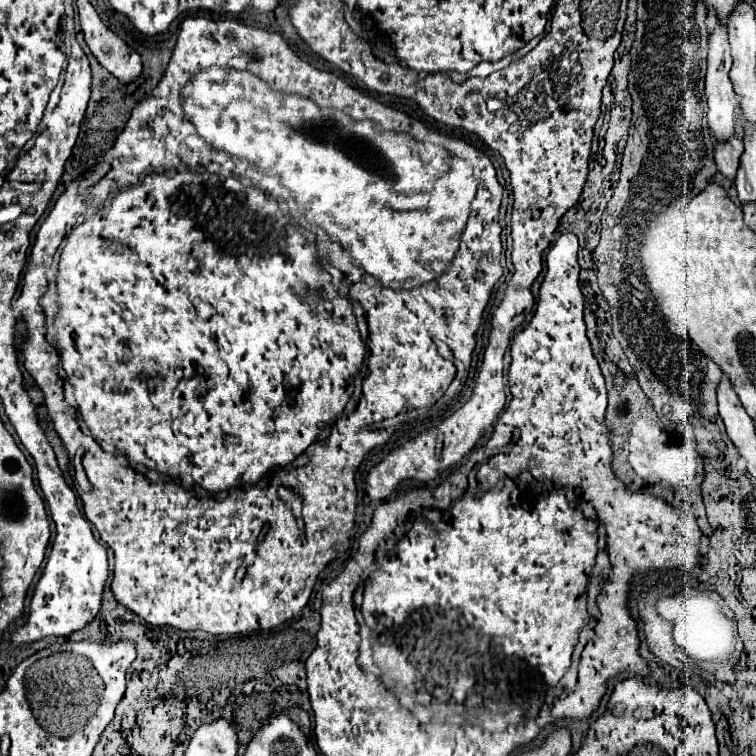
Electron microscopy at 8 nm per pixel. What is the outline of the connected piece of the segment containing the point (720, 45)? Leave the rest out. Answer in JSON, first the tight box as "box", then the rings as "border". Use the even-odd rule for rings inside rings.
{"box":[705,26,739,142],"border":[[[717,26],[715,32],[709,38],[709,56],[707,56],[707,78],[705,78],[705,94],[707,94],[707,124],[711,132],[715,134],[717,142],[727,142],[735,134],[735,118],[739,114],[739,102],[735,98],[731,80],[729,80],[729,70],[731,70],[731,52],[729,52],[729,42],[727,42],[727,30],[723,26]]]}

